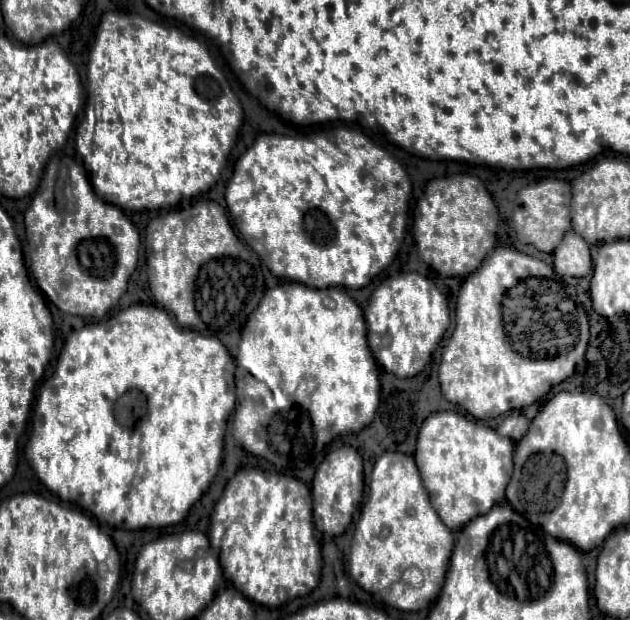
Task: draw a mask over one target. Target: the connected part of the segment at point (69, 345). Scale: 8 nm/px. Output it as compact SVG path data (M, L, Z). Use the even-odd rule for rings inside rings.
M133 304L125 310L121 310L119 314L109 317L109 320L101 323L92 323L77 332L73 332L66 339L63 352L59 356L55 374L43 382L37 396L37 404L35 404L35 412L33 412L33 432L31 438L25 446L25 456L29 460L29 464L33 466L35 474L39 476L39 480L55 494L61 502L65 504L77 504L83 510L89 510L97 520L109 524L112 528L121 528L125 530L139 530L142 528L163 528L181 522L189 508L202 497L208 490L217 470L221 464L221 454L223 454L223 434L225 434L225 426L227 426L227 418L231 414L231 410L235 408L235 380L233 380L233 372L235 372L235 360L231 358L231 354L227 352L227 348L209 336L201 336L195 330L189 328L181 328L179 324L175 324L171 320L171 316L167 312L152 304ZM135 388L141 390L147 396L148 409L146 404L139 402L139 412L143 418L138 420L129 430L128 428L119 426L117 416L113 418L113 402L127 390Z

